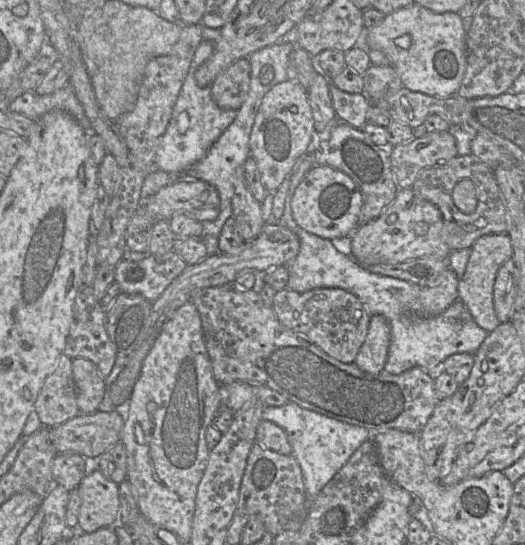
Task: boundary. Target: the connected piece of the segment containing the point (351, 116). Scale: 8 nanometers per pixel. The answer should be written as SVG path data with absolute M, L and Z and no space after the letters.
M330 81L329 91L335 113L341 122L362 129L366 122L366 113L371 102L364 94L348 93L340 90Z

